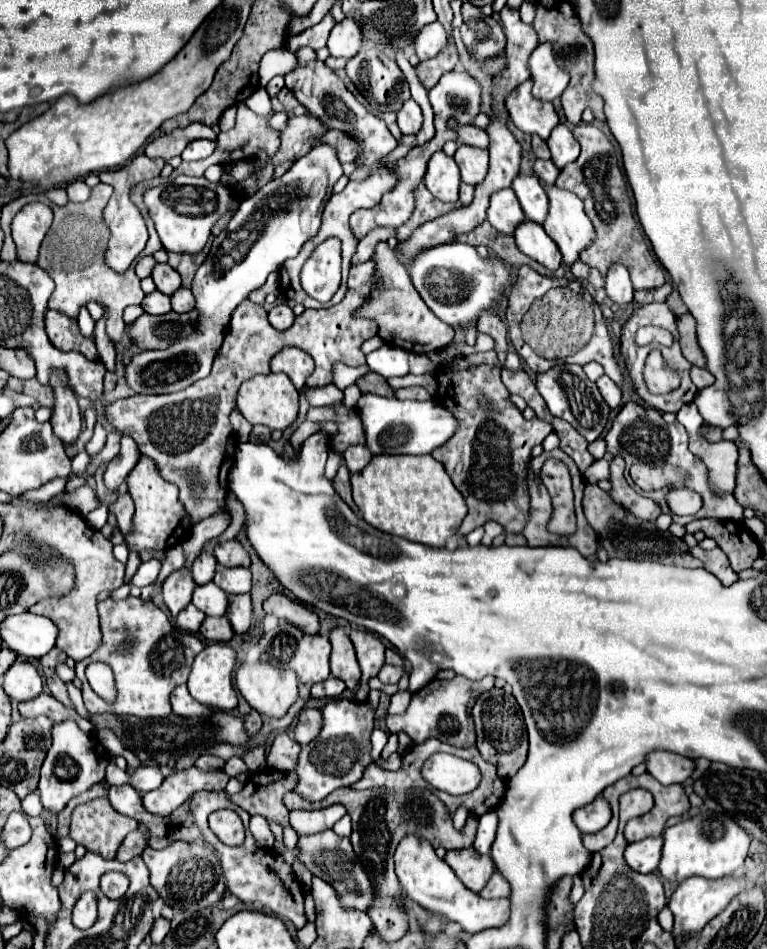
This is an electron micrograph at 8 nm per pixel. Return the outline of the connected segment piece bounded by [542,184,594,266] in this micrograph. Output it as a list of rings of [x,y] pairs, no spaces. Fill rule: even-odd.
[[[554,184],[542,186],[550,200],[548,216],[542,226],[546,234],[558,244],[564,262],[570,266],[578,260],[578,252],[582,252],[582,248],[586,248],[586,244],[590,244],[594,238],[592,222],[584,214],[582,200],[576,194],[556,188]]]

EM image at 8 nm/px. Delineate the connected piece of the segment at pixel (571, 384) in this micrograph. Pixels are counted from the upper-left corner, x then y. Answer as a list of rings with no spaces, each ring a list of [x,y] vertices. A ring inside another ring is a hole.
[[[556,364],[546,372],[538,372],[536,374],[536,388],[542,394],[550,414],[570,422],[588,442],[594,442],[596,438],[600,438],[600,434],[606,428],[608,416],[610,416],[610,406],[604,402],[598,386],[592,380],[588,380],[582,366]]]

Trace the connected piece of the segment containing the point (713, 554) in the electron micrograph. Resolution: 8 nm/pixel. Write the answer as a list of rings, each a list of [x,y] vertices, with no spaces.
[[[690,548],[690,554],[696,556],[698,560],[704,562],[704,568],[708,572],[712,572],[724,586],[730,586],[738,580],[738,574],[730,568],[730,562],[726,558],[726,554],[720,548],[714,550],[702,550],[702,548]]]

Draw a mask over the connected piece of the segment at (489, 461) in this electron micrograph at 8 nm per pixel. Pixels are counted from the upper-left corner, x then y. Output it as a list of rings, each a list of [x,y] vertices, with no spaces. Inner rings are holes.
[[[484,352],[484,354],[460,356],[454,364],[440,366],[436,372],[436,380],[438,380],[436,400],[446,410],[454,412],[454,416],[458,416],[458,422],[462,424],[462,428],[458,428],[458,432],[452,436],[452,440],[448,440],[448,444],[444,444],[442,448],[436,448],[432,452],[432,456],[444,464],[454,486],[460,490],[460,494],[466,500],[468,514],[458,528],[460,536],[470,534],[474,528],[484,526],[488,520],[502,524],[502,528],[506,532],[520,534],[524,530],[524,526],[528,524],[528,518],[530,518],[528,464],[532,460],[532,448],[542,444],[542,440],[550,432],[554,432],[554,428],[548,422],[544,422],[536,416],[532,420],[526,420],[522,416],[522,412],[508,400],[508,390],[500,380],[500,370],[502,370],[502,364],[498,362],[496,352]],[[488,402],[492,402],[492,410],[486,410]]]

